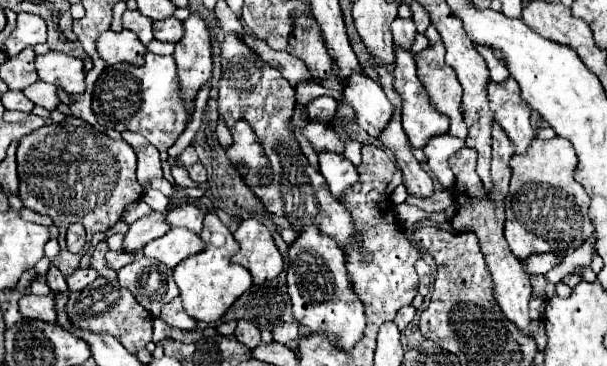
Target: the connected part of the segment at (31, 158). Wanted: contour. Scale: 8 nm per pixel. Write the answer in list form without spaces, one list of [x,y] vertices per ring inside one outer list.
[[[67,116],[61,124],[47,124],[39,130],[33,130],[31,134],[27,134],[25,138],[19,140],[19,148],[17,148],[17,168],[19,168],[19,198],[23,200],[23,206],[39,212],[39,214],[47,214],[53,218],[53,224],[59,228],[59,246],[61,252],[59,256],[53,260],[53,264],[65,274],[69,276],[77,264],[79,264],[79,254],[71,254],[65,248],[65,232],[67,226],[73,222],[81,222],[87,230],[87,244],[83,248],[83,252],[89,250],[91,246],[91,234],[95,232],[107,232],[123,214],[123,210],[137,202],[143,196],[143,188],[135,178],[135,166],[137,166],[137,158],[133,148],[125,142],[125,140],[113,140],[103,132],[97,132],[91,124],[87,124],[81,118],[73,118]]]

